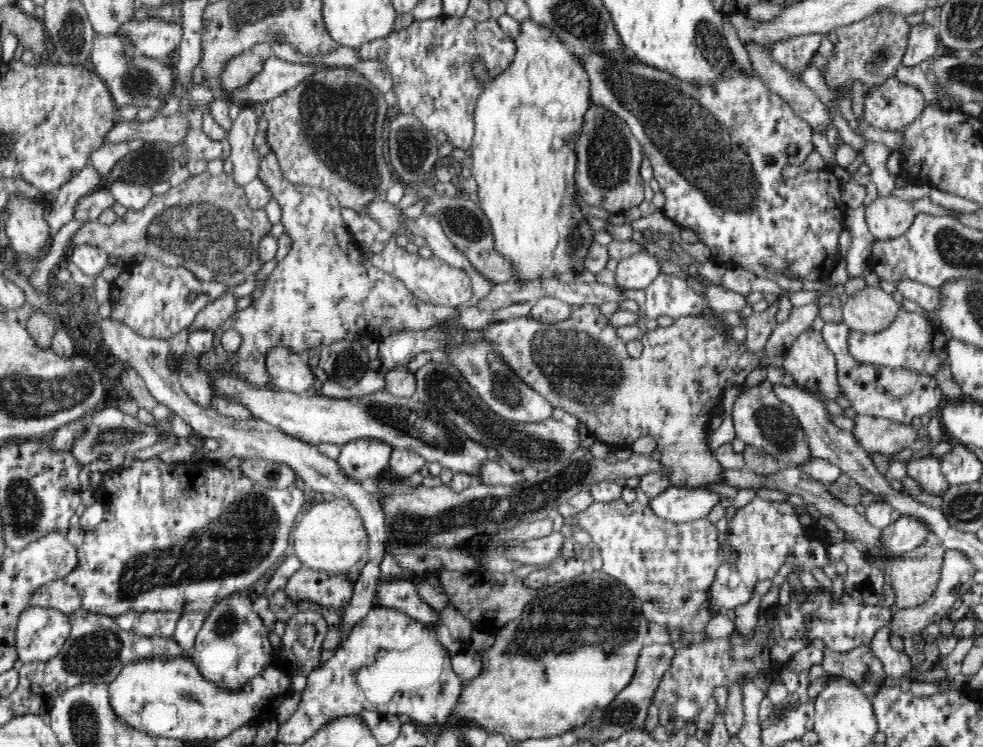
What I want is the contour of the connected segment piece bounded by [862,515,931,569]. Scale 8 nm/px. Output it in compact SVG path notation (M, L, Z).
M902 515L896 522L882 529L878 546L866 546L868 554L862 552L864 559L876 568L873 564L875 559L882 559L882 569L886 569L888 556L898 558L912 548L918 548L926 542L930 529L919 517Z

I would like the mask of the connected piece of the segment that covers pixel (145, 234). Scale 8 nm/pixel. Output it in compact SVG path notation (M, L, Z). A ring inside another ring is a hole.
M204 171L199 175L188 175L188 180L184 180L183 183L177 184L175 187L168 188L168 191L159 195L152 195L152 198L148 201L148 204L137 211L128 211L123 216L117 217L112 224L102 224L99 220L85 222L80 230L76 232L70 239L66 254L68 255L72 247L76 245L96 245L103 248L110 256L127 258L129 256L146 256L152 259L156 259L164 263L165 265L171 265L172 267L184 267L188 271L193 272L200 280L215 280L217 283L224 284L226 288L232 290L234 288L240 288L240 284L248 284L248 280L256 280L256 275L263 268L263 259L259 256L260 242L264 237L270 234L272 224L266 215L266 211L263 209L252 209L248 204L246 192L244 187L240 186L236 180L228 172L216 172L216 176L212 176L212 172Z

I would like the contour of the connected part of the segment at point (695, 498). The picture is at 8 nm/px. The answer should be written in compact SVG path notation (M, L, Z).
M671 485L660 496L650 499L649 508L666 520L689 521L706 518L718 504L720 496L714 492Z

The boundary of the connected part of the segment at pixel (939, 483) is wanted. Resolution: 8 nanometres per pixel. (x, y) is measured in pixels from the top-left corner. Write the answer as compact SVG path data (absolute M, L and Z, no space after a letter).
M929 454L919 460L910 459L907 466L908 476L917 480L925 492L930 492L941 498L944 496L944 492L948 490L950 485L940 471L939 459L932 458Z

